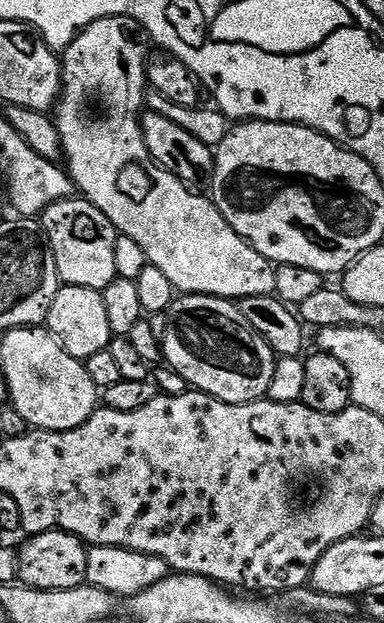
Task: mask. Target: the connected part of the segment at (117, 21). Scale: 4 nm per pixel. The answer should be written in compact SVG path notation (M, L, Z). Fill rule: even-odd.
M100 18L92 22L87 29L80 31L77 39L65 47L63 51L63 57L61 58L61 97L57 99L55 121L59 128L61 143L65 149L64 161L69 162L67 173L73 179L74 187L80 191L88 202L93 202L95 208L99 208L103 212L103 216L107 216L107 220L111 220L111 224L117 230L118 235L135 240L135 244L139 244L139 248L143 248L143 252L149 257L149 265L159 268L159 271L167 276L167 279L173 285L174 291L180 292L182 295L209 294L213 298L227 298L230 300L272 295L275 291L274 263L268 262L262 254L255 252L255 248L251 248L249 242L243 241L235 232L235 228L231 228L231 224L227 224L227 220L223 220L223 216L208 197L190 190L175 176L171 176L171 172L161 169L157 165L157 161L150 156L149 149L145 146L145 133L141 130L141 116L146 109L145 64L147 53L145 54L143 47L136 46L129 39L133 34L132 29L134 30L134 27L124 18Z

